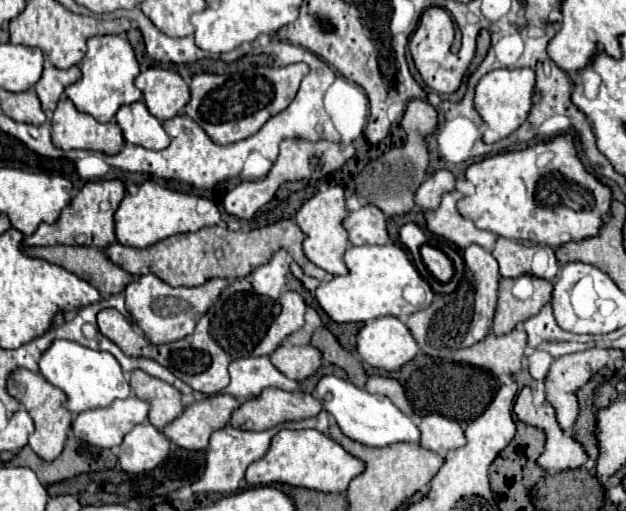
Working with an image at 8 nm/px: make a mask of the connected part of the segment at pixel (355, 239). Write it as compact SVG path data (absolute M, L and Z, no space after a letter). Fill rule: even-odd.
M364 205L358 211L352 211L344 219L344 227L346 227L348 235L350 235L352 245L386 245L386 243L390 243L386 223L388 223L388 217L374 205Z

